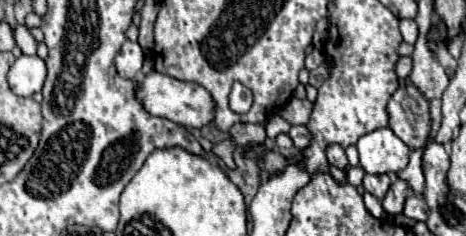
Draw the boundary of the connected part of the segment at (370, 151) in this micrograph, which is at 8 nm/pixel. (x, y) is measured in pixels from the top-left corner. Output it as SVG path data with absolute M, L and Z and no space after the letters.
M379 128L357 142L359 164L367 174L391 174L407 166L409 148L389 128Z

